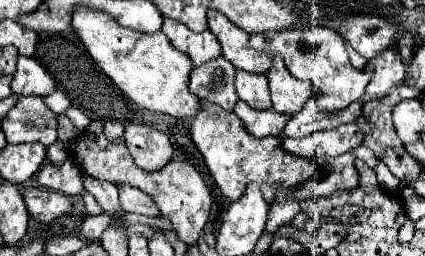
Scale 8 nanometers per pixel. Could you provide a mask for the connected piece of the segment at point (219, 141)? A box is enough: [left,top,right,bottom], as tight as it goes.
[189,101,319,203]

